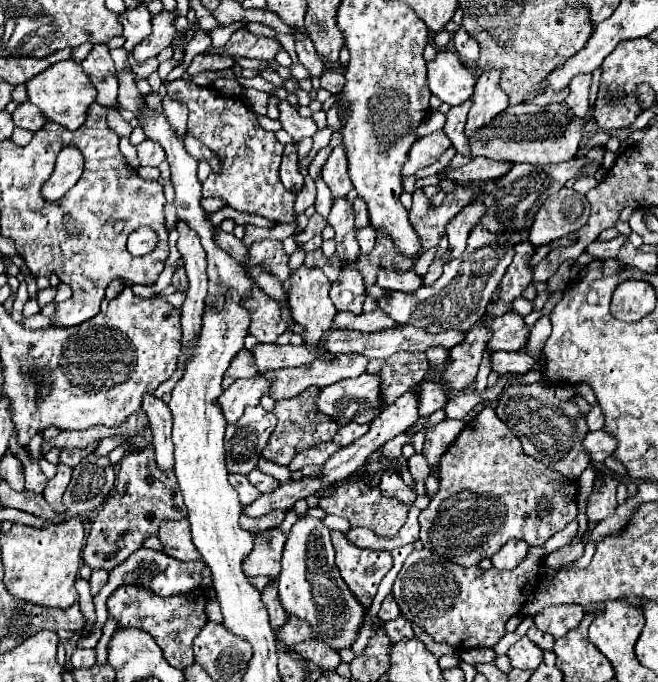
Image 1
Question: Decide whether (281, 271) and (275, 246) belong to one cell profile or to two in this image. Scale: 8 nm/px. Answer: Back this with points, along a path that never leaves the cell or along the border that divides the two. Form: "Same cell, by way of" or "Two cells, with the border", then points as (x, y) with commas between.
Same cell, by way of (269, 258)

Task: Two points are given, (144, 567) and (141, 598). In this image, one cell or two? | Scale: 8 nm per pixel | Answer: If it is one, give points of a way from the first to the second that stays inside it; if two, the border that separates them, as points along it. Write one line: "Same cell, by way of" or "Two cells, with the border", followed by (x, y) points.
Two cells, with the border (109, 616), (106, 607), (108, 597), (116, 589), (123, 586), (135, 585), (145, 587), (160, 597), (182, 595)

